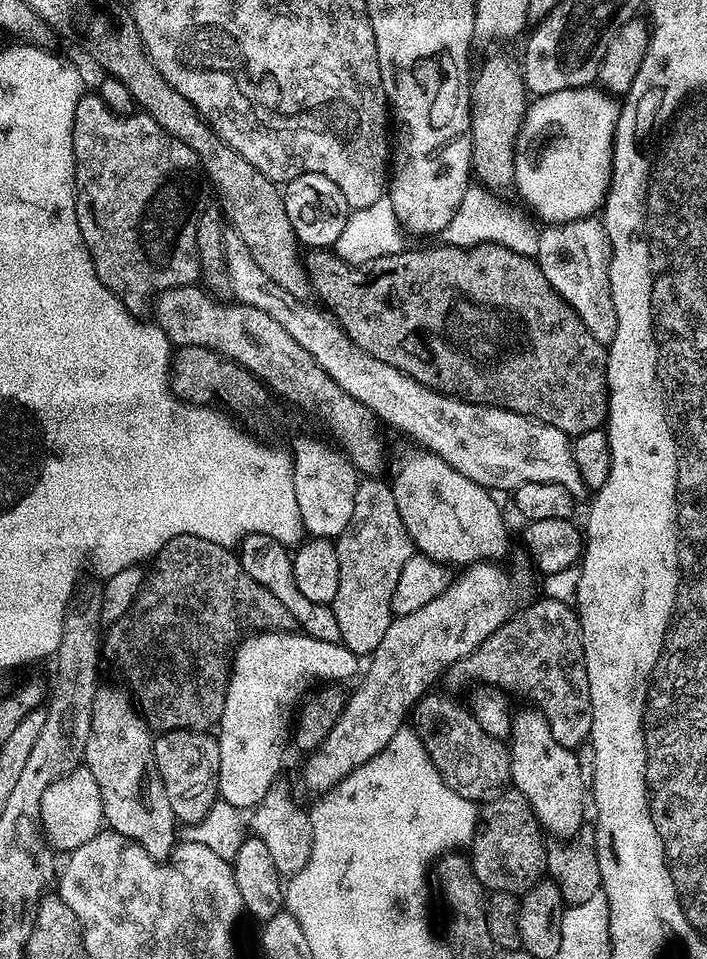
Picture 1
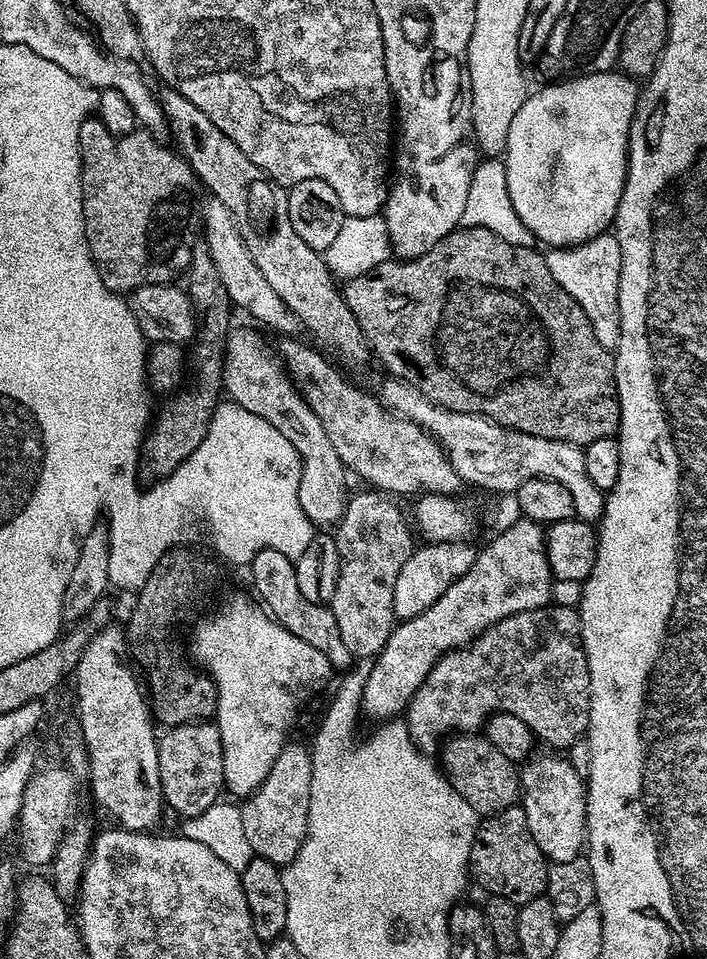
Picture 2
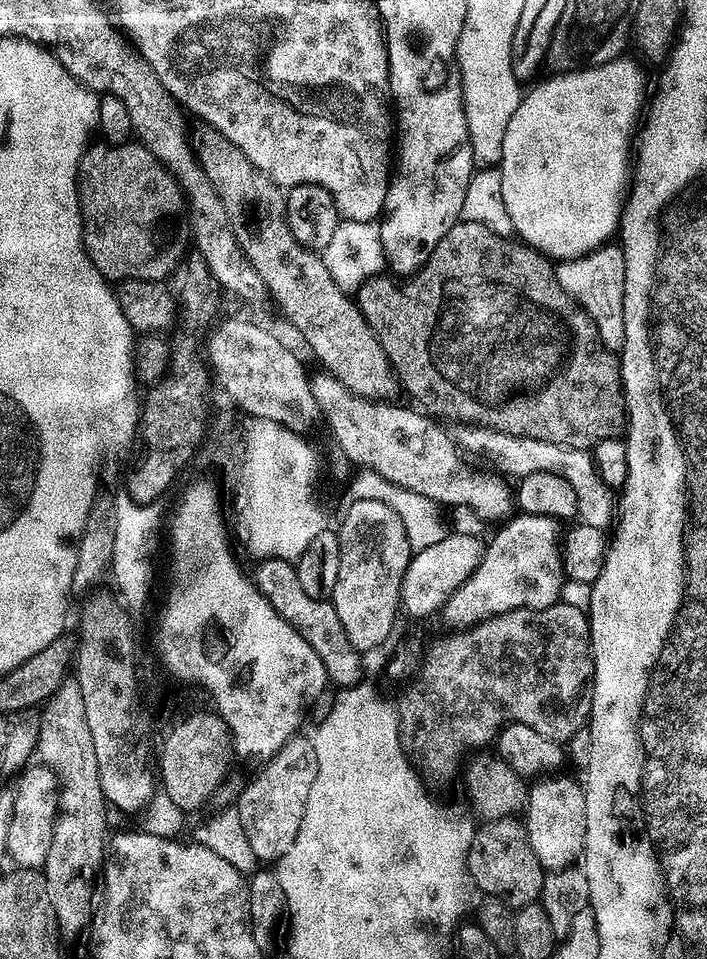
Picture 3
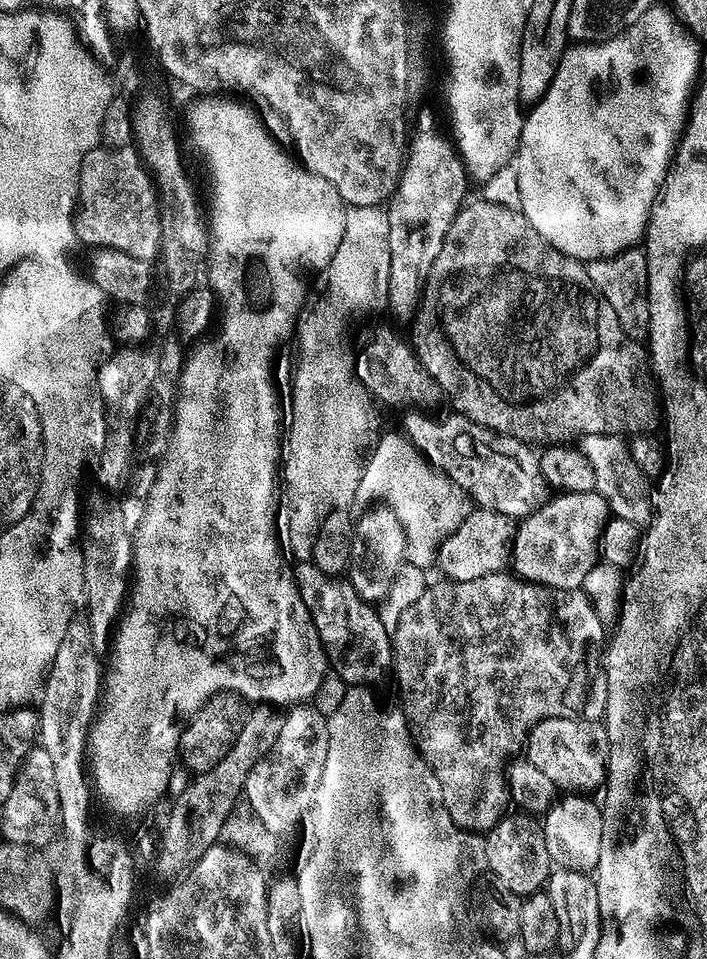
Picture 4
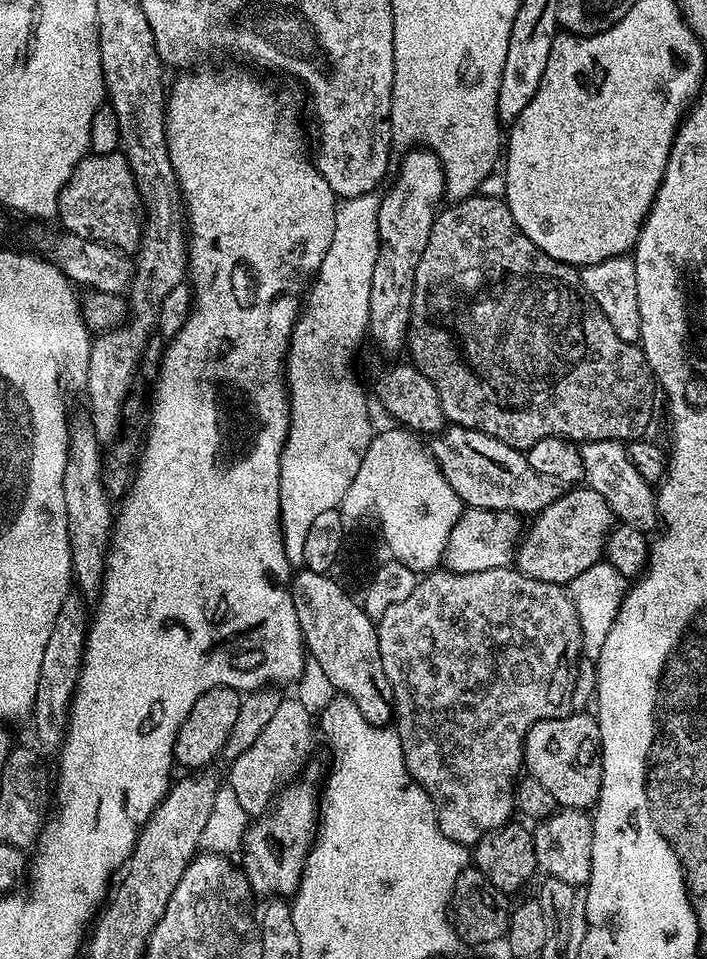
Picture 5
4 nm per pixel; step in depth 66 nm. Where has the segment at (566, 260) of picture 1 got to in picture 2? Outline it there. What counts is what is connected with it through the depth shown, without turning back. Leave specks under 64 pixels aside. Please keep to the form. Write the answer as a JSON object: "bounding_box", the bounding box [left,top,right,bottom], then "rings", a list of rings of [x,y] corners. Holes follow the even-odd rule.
{"bounding_box":[546,232,621,350],"rings":[[[603,232],[586,242],[574,244],[571,248],[552,248],[549,253],[546,259],[550,266],[550,274],[554,274],[554,282],[558,282],[558,286],[562,286],[562,290],[566,290],[566,294],[570,294],[570,298],[574,298],[574,302],[578,302],[582,310],[586,310],[586,318],[590,318],[598,342],[609,350],[617,349],[621,340],[618,304],[621,244],[616,236],[610,232]]]}

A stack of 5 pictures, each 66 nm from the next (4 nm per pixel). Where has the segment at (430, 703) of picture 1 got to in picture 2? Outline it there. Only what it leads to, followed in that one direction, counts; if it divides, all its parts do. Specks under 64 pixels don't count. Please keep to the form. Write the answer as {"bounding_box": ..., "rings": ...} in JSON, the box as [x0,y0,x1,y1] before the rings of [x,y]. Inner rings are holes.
{"bounding_box":[443,734,522,817],"rings":[[[456,734],[447,743],[443,745],[443,771],[452,787],[462,794],[462,798],[466,798],[466,802],[470,802],[470,806],[474,806],[481,817],[495,816],[497,812],[513,807],[521,799],[522,785],[517,765],[506,758],[498,746],[491,744],[487,735]]]}

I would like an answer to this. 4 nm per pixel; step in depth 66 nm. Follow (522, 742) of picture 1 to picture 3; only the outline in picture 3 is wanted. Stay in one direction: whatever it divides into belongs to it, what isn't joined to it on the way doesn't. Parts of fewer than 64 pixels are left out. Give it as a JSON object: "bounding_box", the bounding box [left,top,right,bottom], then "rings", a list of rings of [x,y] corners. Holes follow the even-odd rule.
{"bounding_box":[522,776,586,870],"rings":[[[555,776],[541,779],[544,780],[541,784],[533,783],[529,787],[526,815],[522,820],[528,831],[530,846],[534,846],[534,854],[538,854],[540,864],[546,870],[575,865],[581,859],[586,838],[586,798],[583,787],[577,781],[575,784],[564,776]]]}

